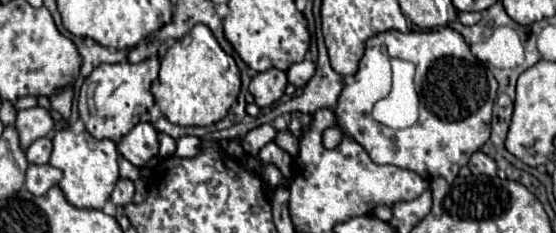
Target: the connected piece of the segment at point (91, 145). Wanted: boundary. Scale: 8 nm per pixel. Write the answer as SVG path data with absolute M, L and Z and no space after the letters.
M60 130L54 136L54 150L50 164L64 172L60 188L66 200L76 208L104 208L108 202L120 174L118 174L118 150L112 140L96 140L88 132L74 134L70 130Z

